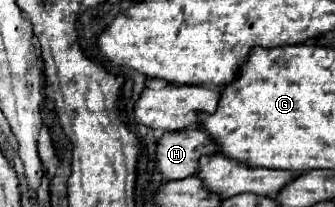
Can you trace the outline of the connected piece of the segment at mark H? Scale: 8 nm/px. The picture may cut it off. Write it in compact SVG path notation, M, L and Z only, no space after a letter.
M188 127L182 131L164 131L156 143L154 165L156 165L156 171L164 175L164 179L184 179L184 177L194 175L198 169L198 159L210 153L216 153L216 145L198 127Z

